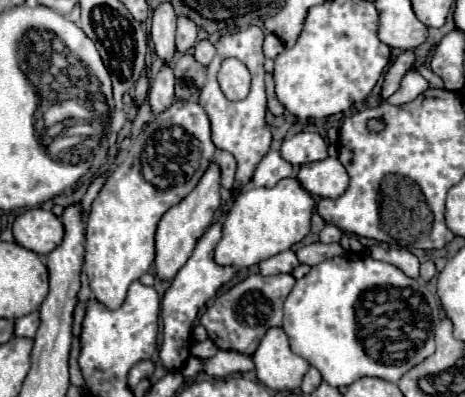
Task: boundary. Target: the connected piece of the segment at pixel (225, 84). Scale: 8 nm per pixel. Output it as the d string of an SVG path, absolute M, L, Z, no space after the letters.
M224 59L218 71L218 83L228 101L240 101L250 91L250 71L238 59Z

